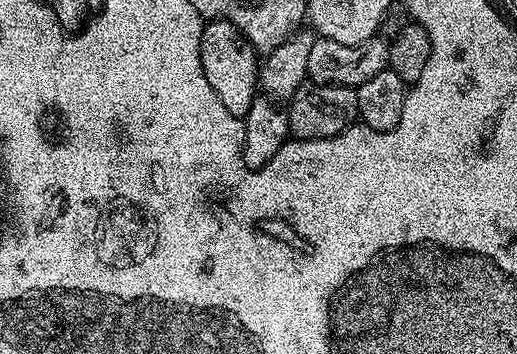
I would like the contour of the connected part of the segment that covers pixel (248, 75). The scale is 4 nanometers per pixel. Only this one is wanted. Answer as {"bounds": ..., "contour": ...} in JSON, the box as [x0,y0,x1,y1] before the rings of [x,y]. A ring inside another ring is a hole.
{"bounds":[198,19,258,117],"contour":[[[209,19],[204,23],[202,37],[198,41],[198,54],[202,61],[204,79],[210,81],[210,89],[218,93],[218,101],[222,101],[222,105],[226,105],[230,113],[241,117],[247,115],[250,105],[258,98],[258,52],[250,40],[237,27],[230,25],[230,21]]]}

